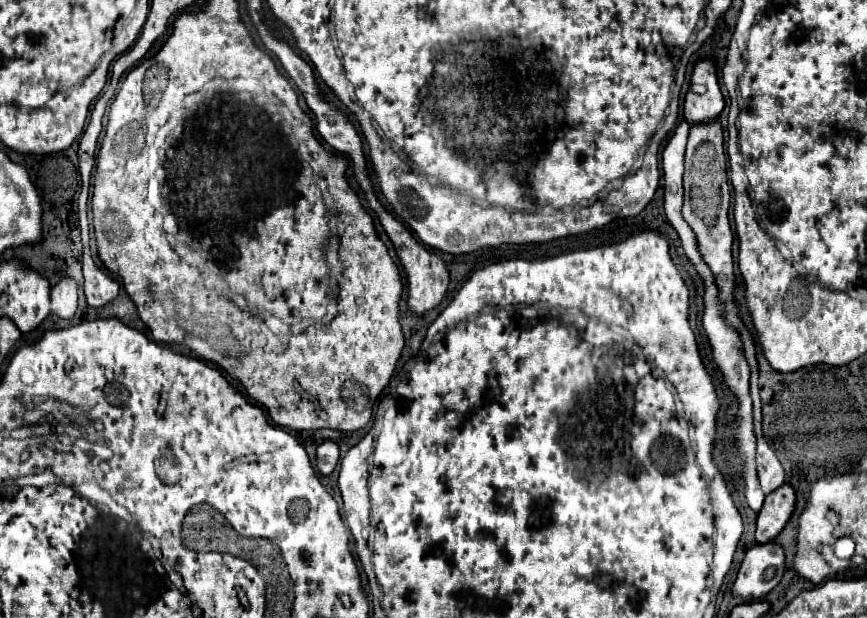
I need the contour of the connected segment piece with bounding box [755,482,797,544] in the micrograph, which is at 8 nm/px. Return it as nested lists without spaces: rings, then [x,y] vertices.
[[[785,482],[781,488],[777,488],[765,498],[765,504],[757,518],[757,542],[765,544],[779,536],[779,532],[785,528],[795,510],[795,500],[795,488],[789,482]]]

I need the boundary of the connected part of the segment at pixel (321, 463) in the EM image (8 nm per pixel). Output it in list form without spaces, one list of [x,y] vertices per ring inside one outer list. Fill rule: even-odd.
[[[325,440],[317,448],[317,468],[323,476],[329,476],[339,462],[339,446],[333,440]]]

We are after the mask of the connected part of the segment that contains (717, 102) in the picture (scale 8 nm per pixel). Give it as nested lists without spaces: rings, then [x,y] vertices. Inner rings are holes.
[[[711,56],[699,58],[691,74],[691,86],[685,96],[685,120],[689,124],[709,122],[723,110],[723,94],[717,78],[717,64]]]

